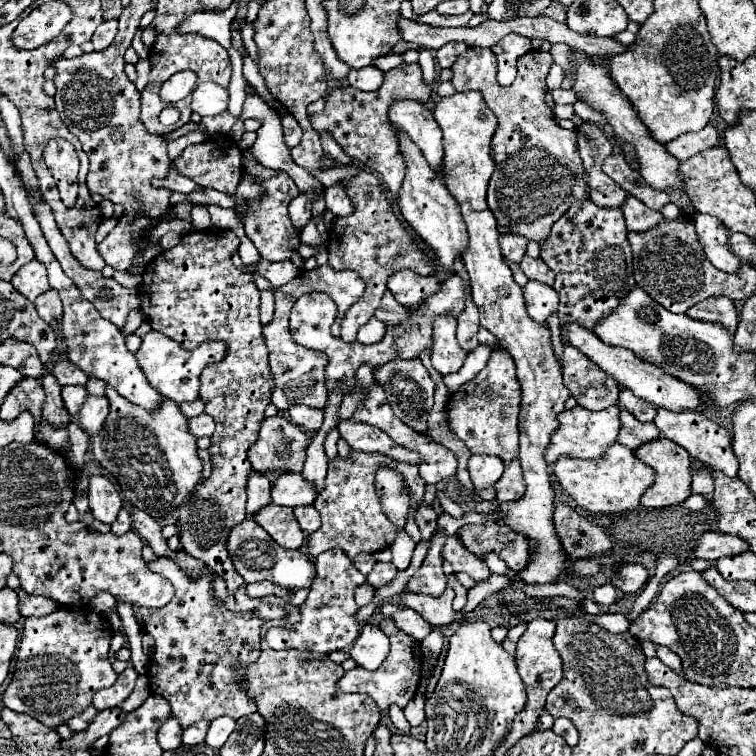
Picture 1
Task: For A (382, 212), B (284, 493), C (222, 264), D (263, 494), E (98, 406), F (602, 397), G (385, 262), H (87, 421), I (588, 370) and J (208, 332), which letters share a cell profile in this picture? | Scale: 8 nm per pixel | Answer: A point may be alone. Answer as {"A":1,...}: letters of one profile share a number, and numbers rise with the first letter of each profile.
{"A":1,"B":2,"C":3,"D":4,"E":5,"F":6,"G":1,"H":5,"I":6,"J":3}

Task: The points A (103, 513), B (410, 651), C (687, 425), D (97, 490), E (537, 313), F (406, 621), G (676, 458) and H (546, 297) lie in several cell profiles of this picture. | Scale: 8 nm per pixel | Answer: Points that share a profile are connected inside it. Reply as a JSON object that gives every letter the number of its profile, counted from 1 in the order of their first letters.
{"A":1,"B":2,"C":3,"D":1,"E":4,"F":5,"G":6,"H":4}

